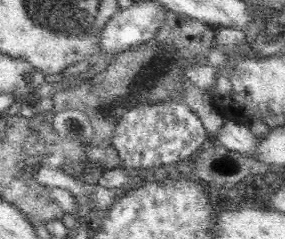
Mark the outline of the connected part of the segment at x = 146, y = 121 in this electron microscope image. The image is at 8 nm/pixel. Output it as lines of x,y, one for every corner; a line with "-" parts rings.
160,100
159,102
135,104
135,106
127,108
116,122
111,148
113,157
118,159
119,164
124,166
127,171
142,170
152,173
160,170
165,164
179,163
185,158
191,158
208,140
210,140
208,132
205,131
199,116
185,101

